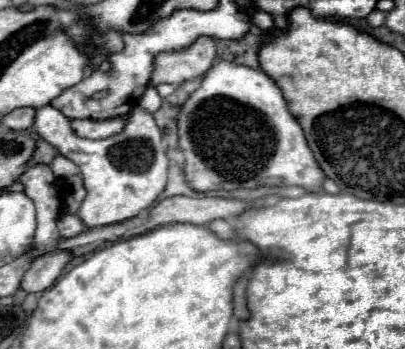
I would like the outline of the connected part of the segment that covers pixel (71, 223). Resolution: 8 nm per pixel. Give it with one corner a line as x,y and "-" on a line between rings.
64,213
60,219
58,219
58,229
60,229
60,235
64,239
68,237
76,237
80,233
84,233
88,227
80,221
80,217
72,215
72,213

